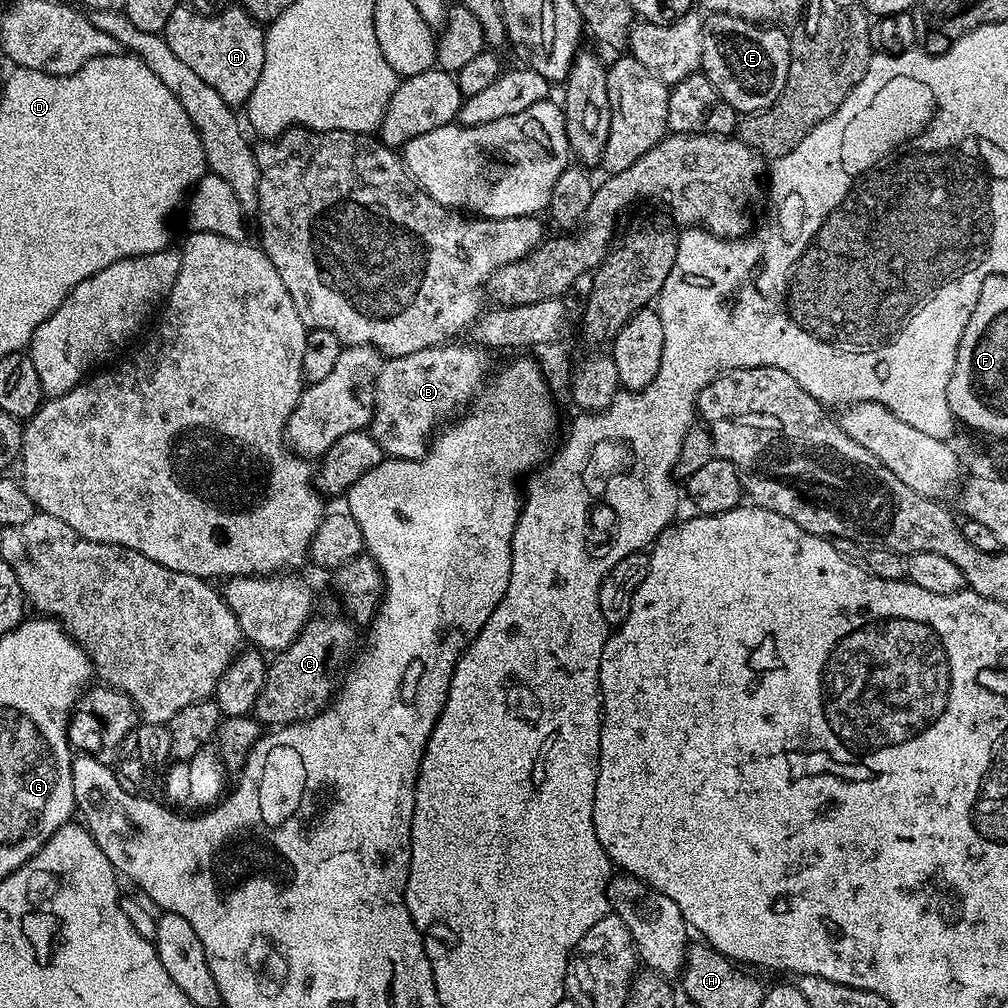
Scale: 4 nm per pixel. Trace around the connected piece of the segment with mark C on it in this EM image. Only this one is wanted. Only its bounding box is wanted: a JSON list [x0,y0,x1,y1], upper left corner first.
[254,612,357,725]

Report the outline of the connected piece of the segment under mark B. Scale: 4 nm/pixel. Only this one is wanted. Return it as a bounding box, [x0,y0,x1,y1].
[370,342,490,460]

